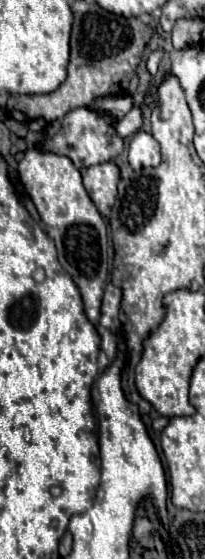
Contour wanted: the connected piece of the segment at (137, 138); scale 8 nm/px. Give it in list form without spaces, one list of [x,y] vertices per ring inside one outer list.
[[[136,132],[134,138],[130,140],[128,146],[128,162],[132,170],[142,170],[142,168],[154,168],[160,164],[160,148],[158,142],[154,140],[152,134],[148,132]]]

